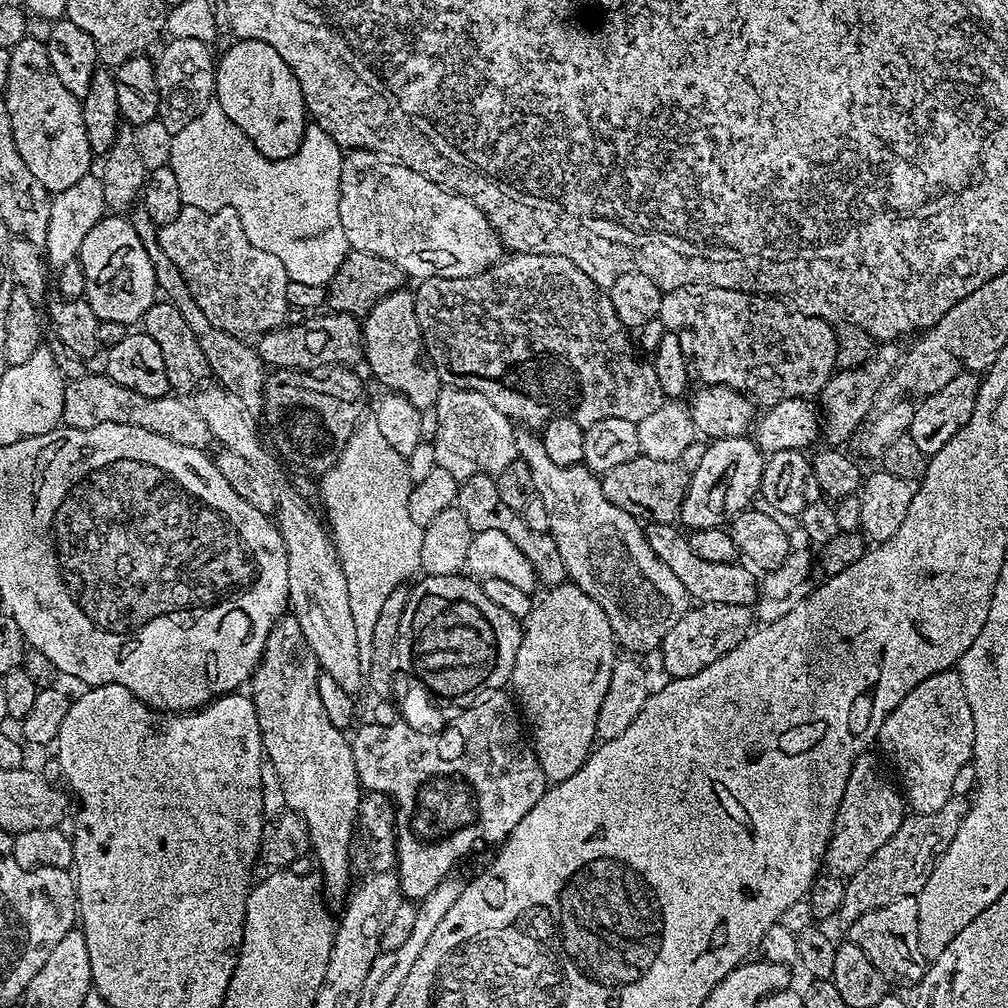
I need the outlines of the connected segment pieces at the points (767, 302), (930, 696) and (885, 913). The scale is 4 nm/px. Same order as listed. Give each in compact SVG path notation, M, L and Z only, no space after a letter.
M695 282L669 289L661 298L658 319L665 329L683 330L682 328L688 327L692 331L692 340L696 343L694 368L695 371L696 368L700 371L704 384L721 384L753 398L761 396L764 402L775 402L795 396L815 397L837 371L836 330L829 321L820 316L808 316L804 312L793 310L783 299L772 294L709 288Z
M959 671L939 672L926 678L926 682L918 682L918 686L894 706L886 722L882 722L878 748L892 759L900 775L898 784L902 795L912 812L934 814L934 810L942 810L953 795L958 770L974 760L974 714L970 714L970 702L966 702Z
M916 897L898 898L870 914L862 914L855 922L847 925L847 939L855 943L870 958L878 973L882 974L889 985L901 984L911 989L924 977L926 961L922 945L918 942L918 902Z

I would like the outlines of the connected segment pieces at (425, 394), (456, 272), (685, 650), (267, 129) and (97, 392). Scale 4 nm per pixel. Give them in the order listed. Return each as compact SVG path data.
M406 291L392 292L372 305L372 311L367 314L362 324L364 351L373 374L385 384L385 389L404 395L421 410L428 410L435 405L439 396L442 376L434 371L426 359L416 317L416 298L411 291Z
M365 148L351 149L342 162L338 218L342 218L342 230L346 234L349 249L366 251L368 254L374 254L379 258L394 262L394 265L400 267L404 272L405 277L416 276L417 281L429 280L430 278L470 278L474 274L485 272L487 268L494 264L499 264L506 252L500 236L492 229L492 224L486 218L486 214L482 214L482 210L478 210L478 206L474 206L474 202L470 202L465 196L460 196L457 192L449 192L447 188L436 183L435 180L426 178L421 172L410 170L405 164L395 163L391 159L381 156L379 152L371 152Z
M696 604L666 634L660 643L658 657L672 678L690 678L698 670L706 670L710 662L718 662L722 654L730 654L738 642L754 631L754 612L749 605L726 606L725 604Z
M261 40L232 42L216 66L214 100L222 106L226 118L254 142L262 155L271 160L285 160L300 148L306 127L304 95L298 78L274 46Z
M85 374L77 380L69 379L65 383L65 404L63 423L70 428L86 430L103 424L121 424L122 426L138 426L142 430L150 430L154 434L162 434L172 442L182 442L191 448L207 449L214 437L206 418L198 411L191 399L180 394L169 394L150 398L147 394L138 394L138 390L130 390L130 386L118 386L106 374L91 376Z

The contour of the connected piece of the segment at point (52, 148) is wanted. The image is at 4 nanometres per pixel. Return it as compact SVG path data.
M29 34L22 42L18 42L10 49L10 82L6 99L8 101L8 113L12 116L12 129L14 130L14 142L18 146L18 154L22 154L22 162L30 166L30 174L42 182L49 193L55 194L73 186L80 178L89 175L88 168L94 163L92 147L86 138L86 126L84 125L84 110L81 101L62 82L58 82L58 74L50 66L48 46L43 39L35 40L35 35Z

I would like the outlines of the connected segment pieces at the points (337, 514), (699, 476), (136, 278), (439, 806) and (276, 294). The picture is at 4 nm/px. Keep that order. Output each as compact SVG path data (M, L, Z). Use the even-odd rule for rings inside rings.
M368 418L357 424L356 433L352 435L350 442L346 442L340 461L329 472L323 473L322 480L325 488L324 502L328 506L330 534L340 556L342 570L346 574L350 612L354 617L354 630L358 633L358 662L362 662L362 670L367 674L370 665L374 663L374 629L378 617L382 614L382 605L385 604L386 598L390 598L390 594L394 594L396 588L407 585L421 571L420 555L424 530L414 522L414 518L410 518L413 483L408 477L408 461L386 442L385 435L378 430L375 419ZM388 464L392 464L392 472L396 476L379 476L379 472L387 470Z
M747 435L725 436L722 440L711 441L698 468L689 475L679 523L688 530L722 528L740 512L751 509L760 491L765 461L765 453Z
M105 214L82 242L78 259L85 276L84 295L99 320L132 326L135 320L143 321L149 306L157 303L154 266L131 219Z
M488 690L483 693L482 698L476 698L472 705L453 715L443 729L438 732L424 732L412 728L403 720L396 720L392 724L366 724L357 727L358 732L353 733L351 739L352 753L354 754L355 768L358 770L360 783L367 791L381 792L391 796L397 806L396 813L396 863L400 877L400 891L404 893L409 901L419 902L428 897L442 882L442 878L453 875L456 863L463 856L476 852L486 846L499 846L508 839L510 833L516 829L518 822L534 810L538 798L542 798L544 791L550 786L550 781L544 777L542 766L536 757L536 750L532 747L529 737L526 735L525 725L522 723L518 704L511 695L507 696L504 690Z
M183 205L174 219L158 228L158 242L174 266L182 270L186 286L210 322L227 334L241 338L259 338L275 332L289 319L289 278L286 266L278 258L270 258L272 276L252 278L252 286L234 290L232 296L232 208L219 208L217 212L198 210L198 206Z

